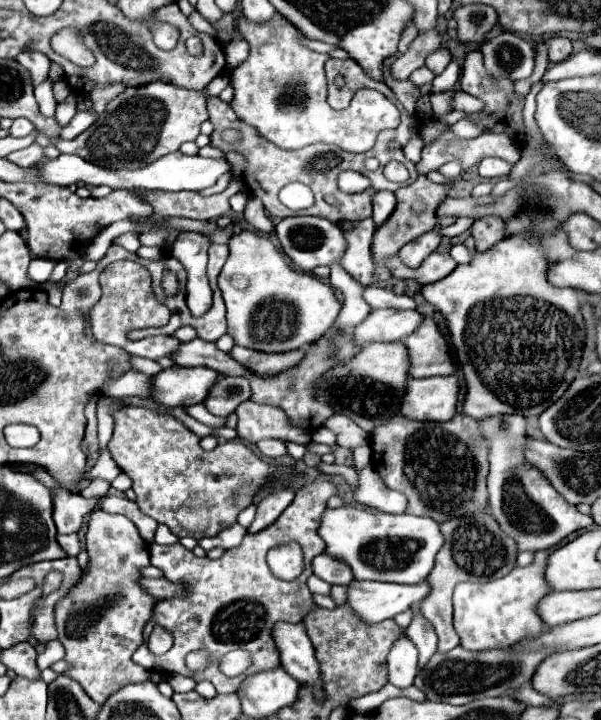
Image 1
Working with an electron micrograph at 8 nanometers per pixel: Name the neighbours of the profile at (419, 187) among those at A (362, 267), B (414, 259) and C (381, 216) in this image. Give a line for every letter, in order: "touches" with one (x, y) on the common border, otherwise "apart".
A: touches (372, 246)
B: touches (415, 238)
C: touches (392, 212)

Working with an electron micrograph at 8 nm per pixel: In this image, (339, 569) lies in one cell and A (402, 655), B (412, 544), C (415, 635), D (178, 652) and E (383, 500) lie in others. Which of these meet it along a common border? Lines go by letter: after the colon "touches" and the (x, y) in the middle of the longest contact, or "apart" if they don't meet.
A: apart
B: touches (343, 560)
C: apart
D: touches (313, 559)
E: apart

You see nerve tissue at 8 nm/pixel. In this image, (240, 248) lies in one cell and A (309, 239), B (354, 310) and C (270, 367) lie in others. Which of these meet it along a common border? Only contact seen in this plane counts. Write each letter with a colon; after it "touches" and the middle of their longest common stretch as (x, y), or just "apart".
A: touches (291, 263)
B: touches (339, 311)
C: touches (269, 352)

